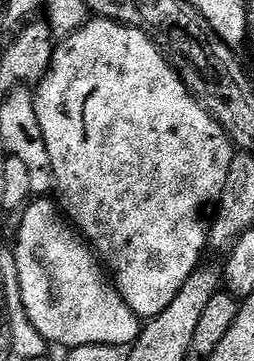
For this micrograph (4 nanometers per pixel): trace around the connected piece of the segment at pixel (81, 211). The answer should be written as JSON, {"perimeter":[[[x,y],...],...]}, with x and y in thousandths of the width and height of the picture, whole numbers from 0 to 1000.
{"perimeter":[[[402,47],[346,50],[315,86],[260,100],[260,105],[220,127],[217,152],[201,161],[201,186],[185,197],[185,211],[177,211],[177,216],[169,216],[169,222],[161,222],[161,227],[134,244],[130,260],[146,327],[161,341],[161,357],[173,360],[177,402],[189,404],[189,424],[205,452],[205,479],[217,485],[213,526],[220,532],[232,529],[232,551],[224,548],[228,571],[240,576],[252,598],[260,598],[260,604],[307,632],[327,659],[339,662],[346,676],[354,676],[354,681],[382,698],[386,715],[402,720],[413,731],[417,748],[445,765],[453,795],[469,803],[469,820],[492,834],[492,845],[508,845],[508,856],[524,856],[524,867],[543,873],[551,886],[575,889],[602,878],[618,878],[638,861],[665,856],[665,845],[681,828],[713,812],[728,778],[744,778],[744,767],[756,756],[768,753],[768,748],[780,748],[791,706],[799,695],[811,698],[823,673],[823,623],[811,604],[799,607],[799,596],[815,579],[819,584],[835,582],[858,565],[866,540],[882,529],[886,493],[909,482],[909,463],[921,452],[925,432],[925,404],[917,393],[909,393],[909,377],[882,352],[854,338],[846,321],[752,260],[752,249],[724,235],[720,216],[705,211],[705,199],[673,183],[673,172],[665,172],[654,152],[646,152],[642,139],[630,136],[575,91],[535,75],[496,75],[484,64],[465,64],[441,53],[413,53]]]}

